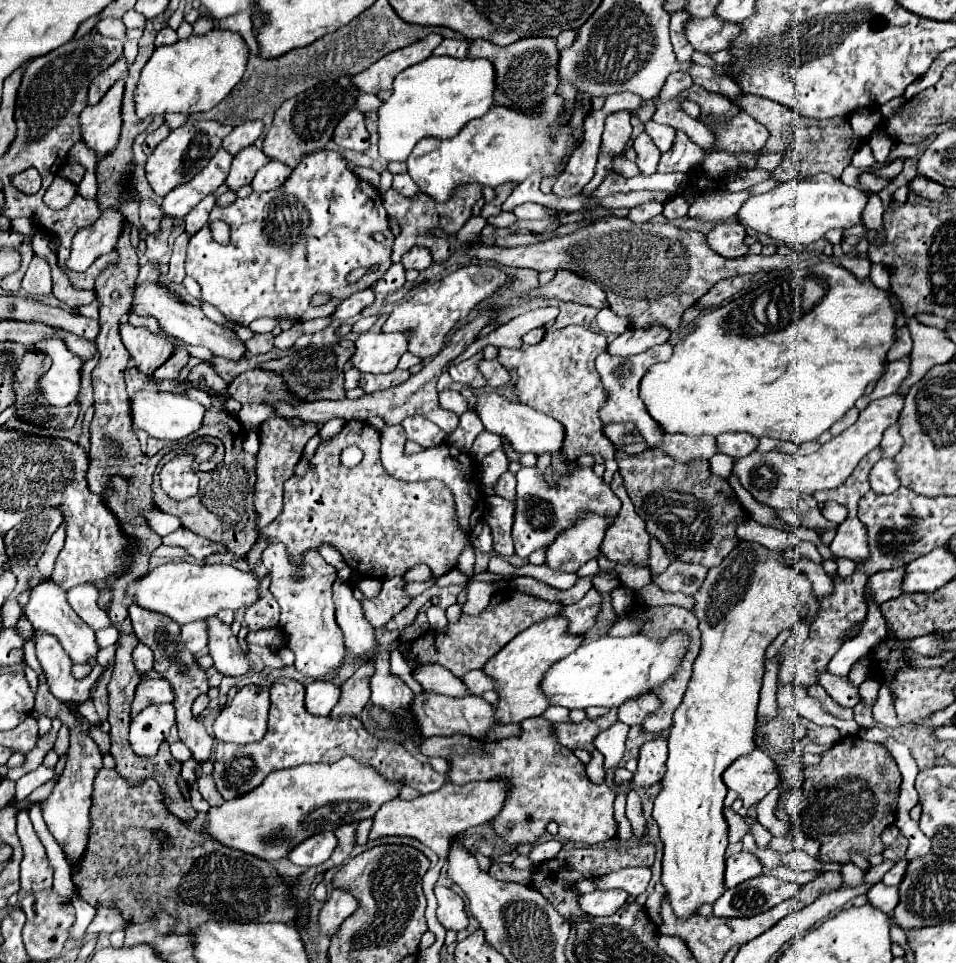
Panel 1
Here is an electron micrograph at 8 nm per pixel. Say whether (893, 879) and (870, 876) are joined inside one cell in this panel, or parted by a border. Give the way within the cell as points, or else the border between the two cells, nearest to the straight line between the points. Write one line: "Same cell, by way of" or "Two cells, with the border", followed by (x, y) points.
Two cells, with the border (882, 881), (884, 874), (898, 861)

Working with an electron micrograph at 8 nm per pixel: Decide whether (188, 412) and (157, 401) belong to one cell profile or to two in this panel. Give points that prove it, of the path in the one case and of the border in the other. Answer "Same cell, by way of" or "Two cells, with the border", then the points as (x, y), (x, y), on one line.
Same cell, by way of (173, 412)

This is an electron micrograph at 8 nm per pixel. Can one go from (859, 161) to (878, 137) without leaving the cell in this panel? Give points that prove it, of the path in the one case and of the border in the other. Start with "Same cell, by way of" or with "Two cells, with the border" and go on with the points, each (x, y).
Two cells, with the border (866, 141), (868, 143), (868, 146), (870, 147), (870, 150), (872, 151), (872, 154), (874, 155), (874, 158), (876, 159), (876, 166)

